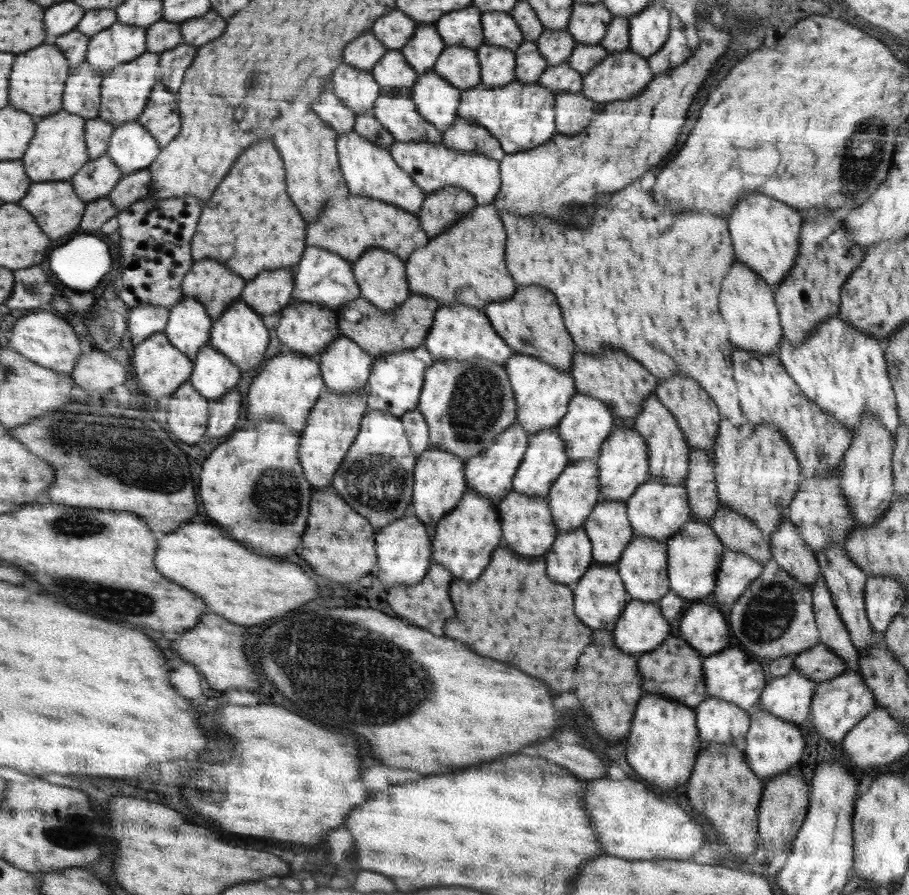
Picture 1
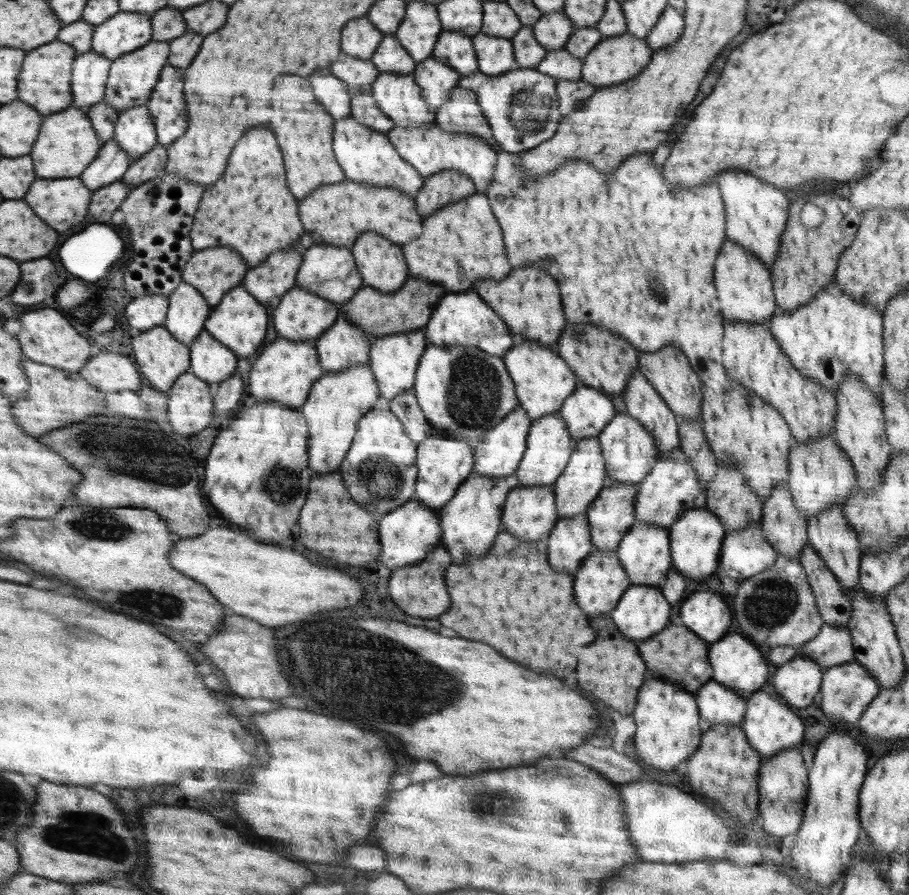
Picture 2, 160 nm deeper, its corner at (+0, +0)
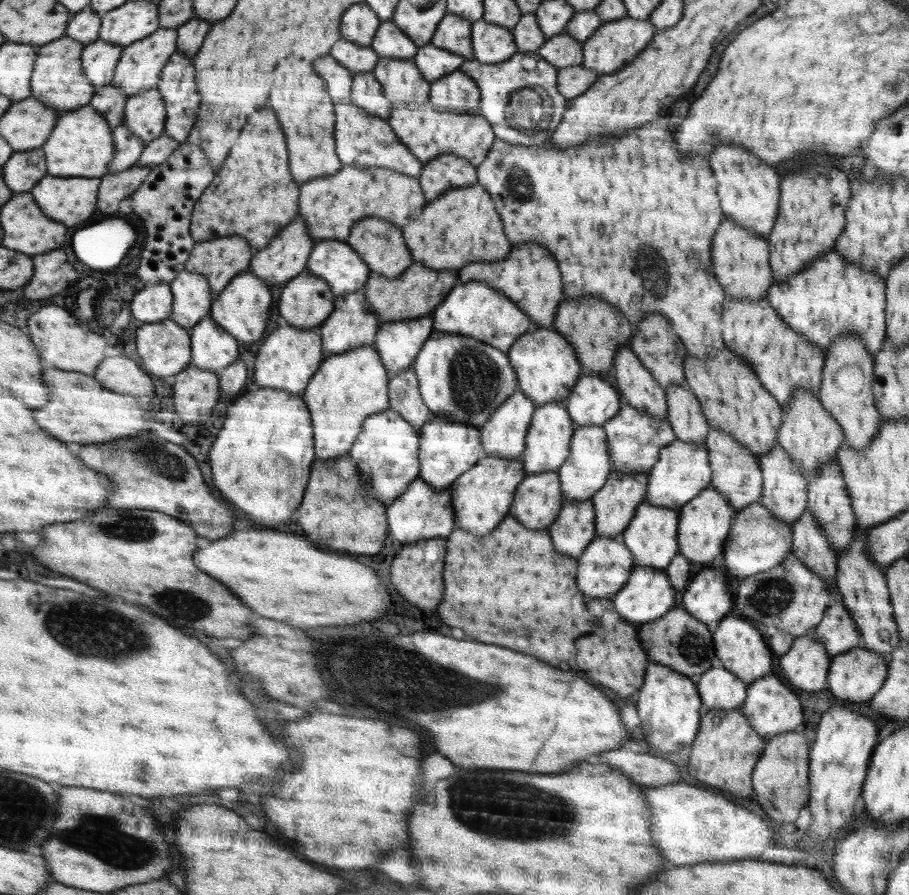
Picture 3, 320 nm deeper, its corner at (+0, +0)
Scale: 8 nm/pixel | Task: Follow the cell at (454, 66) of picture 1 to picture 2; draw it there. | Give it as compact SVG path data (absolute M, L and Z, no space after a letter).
M444 31L444 36L439 37L434 59L450 65L460 76L470 76L479 71L478 54L471 37L458 31Z

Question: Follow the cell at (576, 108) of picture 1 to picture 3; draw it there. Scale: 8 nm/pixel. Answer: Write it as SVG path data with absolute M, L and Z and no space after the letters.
M583 64L560 68L558 70L558 92L570 102L584 94L599 76L594 70L584 68Z

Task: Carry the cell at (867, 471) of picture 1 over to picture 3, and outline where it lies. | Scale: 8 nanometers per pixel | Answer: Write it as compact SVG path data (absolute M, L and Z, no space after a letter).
M854 333L836 339L825 352L822 380L817 397L842 427L845 442L853 446L856 451L863 451L863 448L871 445L883 422L876 408L872 388L874 363L873 356L864 348L862 339Z

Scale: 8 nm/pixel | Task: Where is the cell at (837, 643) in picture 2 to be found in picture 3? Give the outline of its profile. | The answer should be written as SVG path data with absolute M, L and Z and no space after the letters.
M841 600L829 606L813 630L830 658L847 653L862 642L860 631Z

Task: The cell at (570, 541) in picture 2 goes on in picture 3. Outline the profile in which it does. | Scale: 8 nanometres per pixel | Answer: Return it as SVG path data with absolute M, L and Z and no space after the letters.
M591 499L564 503L557 519L549 527L560 554L578 558L598 533L595 531L595 505Z

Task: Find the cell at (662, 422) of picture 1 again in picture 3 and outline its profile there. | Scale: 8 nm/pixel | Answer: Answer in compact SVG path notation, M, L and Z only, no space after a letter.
M630 346L620 348L614 365L614 380L620 387L626 405L647 412L657 419L667 420L665 390L632 352Z

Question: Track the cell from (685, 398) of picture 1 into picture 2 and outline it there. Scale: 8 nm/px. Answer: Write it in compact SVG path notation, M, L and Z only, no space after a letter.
M664 346L656 352L639 352L639 371L658 391L678 419L700 422L704 393L699 376L692 370L687 356L676 346Z

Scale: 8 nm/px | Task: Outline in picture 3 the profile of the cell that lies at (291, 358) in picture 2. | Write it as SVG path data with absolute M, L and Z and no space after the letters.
M280 326L268 338L255 361L254 382L260 387L280 389L290 394L302 396L312 375L326 359L323 352L322 336L315 329L299 329L293 326Z

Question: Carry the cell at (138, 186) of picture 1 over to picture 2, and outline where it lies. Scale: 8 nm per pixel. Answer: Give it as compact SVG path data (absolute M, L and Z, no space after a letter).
M156 145L150 152L143 154L135 160L124 173L122 181L132 188L143 182L152 180L156 175L165 170L168 149L164 145Z

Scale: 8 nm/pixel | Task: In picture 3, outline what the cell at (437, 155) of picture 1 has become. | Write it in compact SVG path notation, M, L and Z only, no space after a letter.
M397 104L387 120L398 137L425 165L444 154L455 154L477 166L487 158L497 139L492 126L478 112L475 115L437 109L434 104Z

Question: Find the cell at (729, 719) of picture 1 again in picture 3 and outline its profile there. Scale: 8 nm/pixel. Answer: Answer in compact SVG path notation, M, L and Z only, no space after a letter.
M718 663L695 679L695 683L701 700L701 716L716 709L740 709L747 699L747 684Z

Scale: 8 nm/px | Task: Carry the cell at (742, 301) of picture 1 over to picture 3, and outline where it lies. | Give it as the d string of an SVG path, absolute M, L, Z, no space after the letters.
M732 219L720 222L720 228L712 244L712 262L714 262L714 276L718 278L724 292L738 300L763 299L774 282L769 263L769 242L759 234L742 228L736 223L732 224Z

